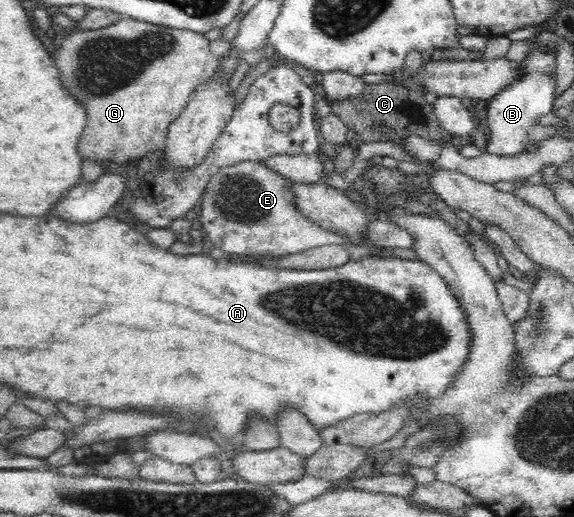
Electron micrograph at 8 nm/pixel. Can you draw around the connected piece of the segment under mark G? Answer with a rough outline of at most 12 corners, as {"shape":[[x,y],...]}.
{"shape":[[123,16],[54,61],[86,107],[78,154],[162,150],[210,40]]}

